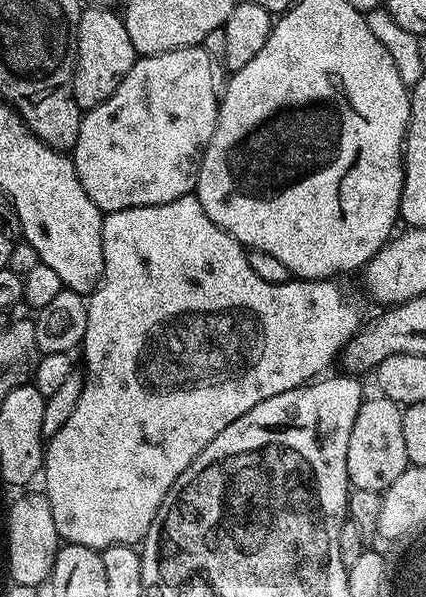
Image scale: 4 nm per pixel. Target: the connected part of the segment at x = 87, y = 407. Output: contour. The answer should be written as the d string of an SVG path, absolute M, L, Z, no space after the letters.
M194 194L182 195L177 201L169 201L161 205L153 205L152 207L130 207L129 209L121 209L120 211L112 211L103 216L103 275L99 278L99 285L91 292L87 299L87 328L85 329L85 337L81 344L81 352L83 351L83 359L87 362L85 366L85 374L83 377L83 388L81 389L81 397L77 397L77 409L73 409L73 413L69 413L69 419L61 425L55 435L50 436L46 440L45 450L43 452L43 465L41 468L41 480L47 488L45 494L51 512L53 513L53 525L60 540L64 544L76 543L77 545L85 545L91 547L95 551L103 552L107 547L121 547L124 545L135 545L146 536L149 525L155 516L155 510L161 505L161 501L165 497L165 493L173 485L173 481L181 474L187 466L193 461L193 457L197 453L201 453L201 449L205 449L205 445L209 441L213 441L213 437L217 437L217 433L221 433L221 429L225 429L227 423L232 423L237 417L244 415L246 411L251 409L253 405L257 405L261 401L265 401L269 397L273 397L277 393L285 393L292 391L294 387L302 387L312 377L318 376L323 365L330 361L331 357L336 356L337 350L342 348L343 344L351 338L353 334L353 326L351 327L351 311L342 303L336 291L331 288L332 284L327 281L288 281L286 283L269 283L261 281L261 277L257 277L257 273L253 273L253 269L249 269L249 263L244 248L239 244L233 236L225 233L216 223L209 221L199 204L199 200Z

